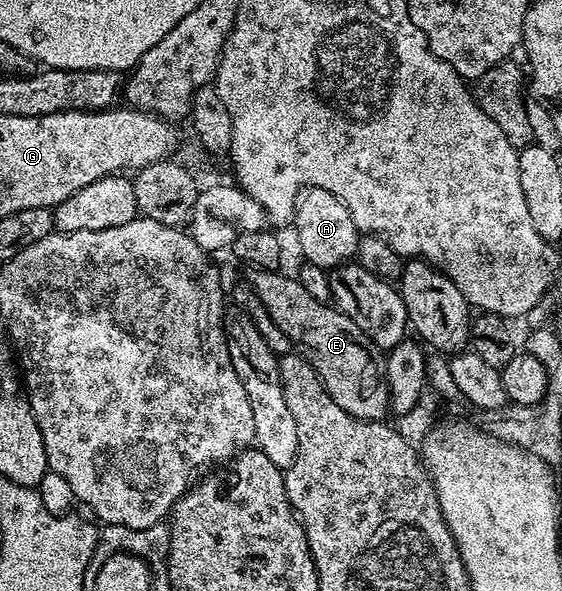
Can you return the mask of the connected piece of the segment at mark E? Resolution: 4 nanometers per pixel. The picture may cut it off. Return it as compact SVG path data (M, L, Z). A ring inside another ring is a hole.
M258 269L250 274L254 298L265 307L265 313L273 317L277 329L289 337L292 348L314 369L329 397L353 417L368 421L386 420L390 393L384 379L384 364L380 356L371 355L372 348L363 330L341 314L338 307L311 297L298 278Z

